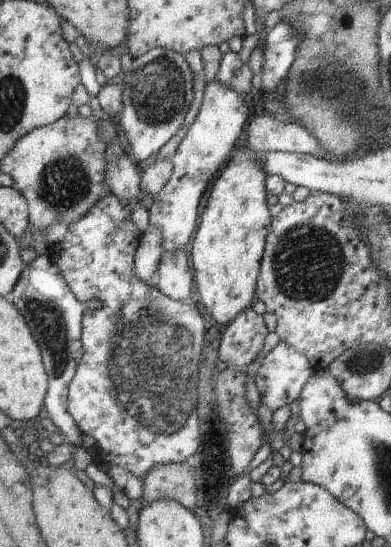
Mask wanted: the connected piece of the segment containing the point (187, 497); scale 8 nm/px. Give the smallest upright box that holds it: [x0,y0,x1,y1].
[143,462,195,510]

